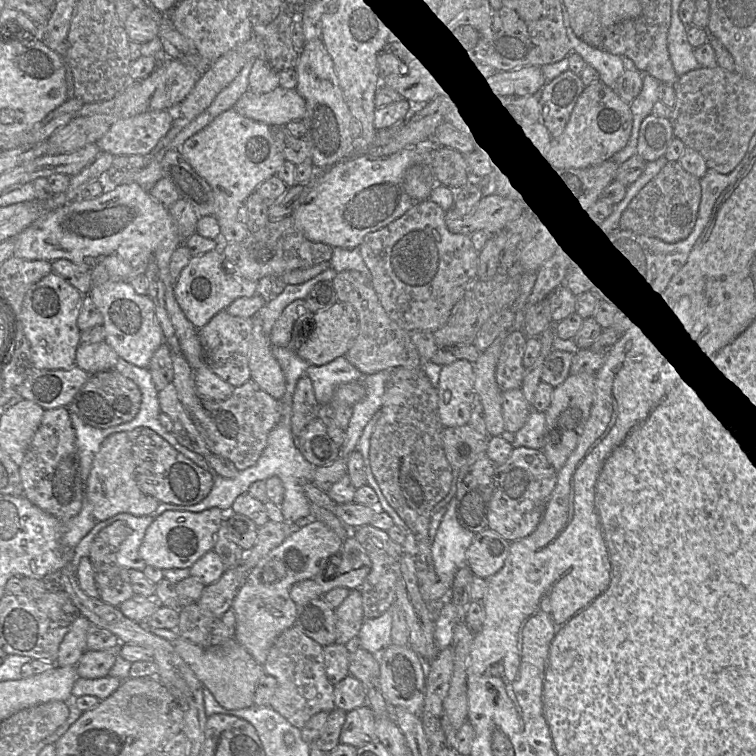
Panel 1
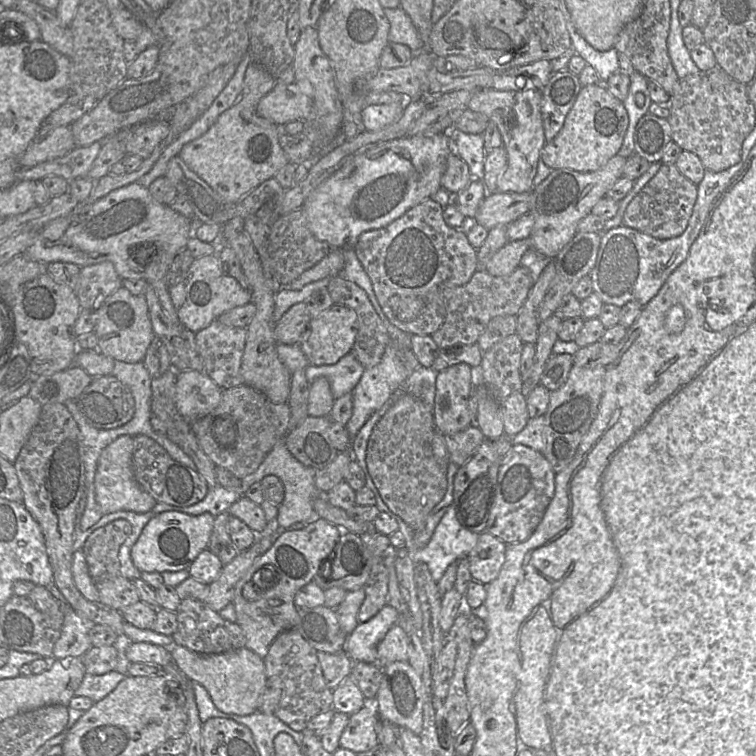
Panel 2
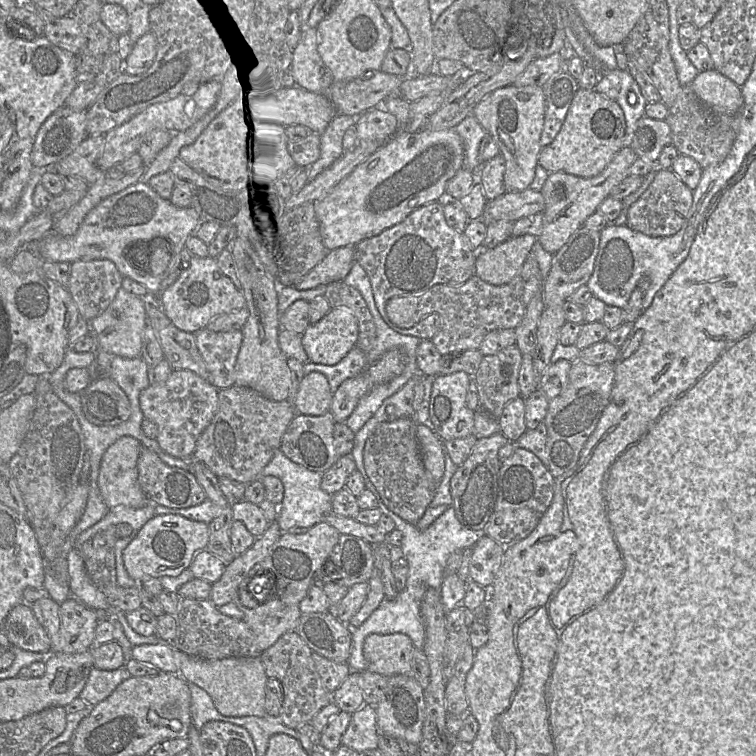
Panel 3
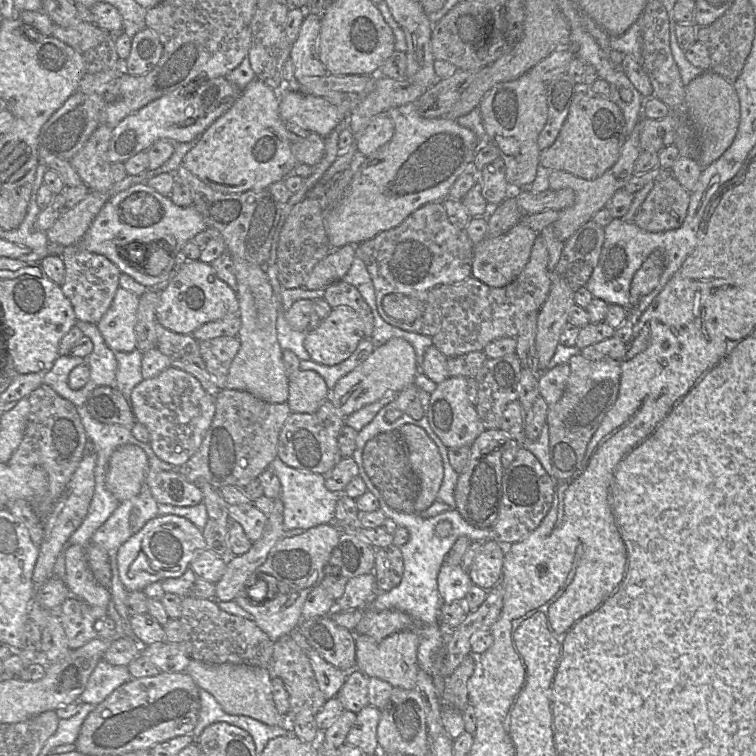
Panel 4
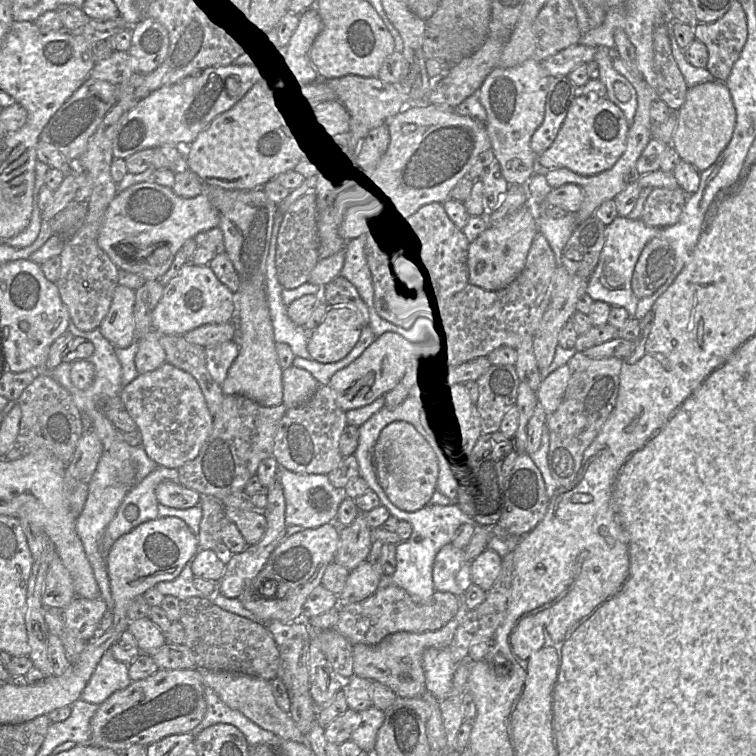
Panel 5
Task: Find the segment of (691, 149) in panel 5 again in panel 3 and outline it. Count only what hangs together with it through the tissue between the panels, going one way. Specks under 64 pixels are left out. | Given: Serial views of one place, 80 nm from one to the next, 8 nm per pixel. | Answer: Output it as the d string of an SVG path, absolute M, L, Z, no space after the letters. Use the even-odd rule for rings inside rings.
M714 68L700 72L690 87L714 111L736 115L743 106L741 87Z

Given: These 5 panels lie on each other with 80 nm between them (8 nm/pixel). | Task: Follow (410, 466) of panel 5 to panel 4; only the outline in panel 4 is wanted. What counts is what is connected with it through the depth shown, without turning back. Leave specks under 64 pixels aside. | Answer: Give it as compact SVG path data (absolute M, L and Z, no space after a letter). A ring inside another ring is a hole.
M405 424L398 430L409 463L416 474L420 490L414 504L414 512L421 513L436 500L444 476L441 454L426 431L414 424Z

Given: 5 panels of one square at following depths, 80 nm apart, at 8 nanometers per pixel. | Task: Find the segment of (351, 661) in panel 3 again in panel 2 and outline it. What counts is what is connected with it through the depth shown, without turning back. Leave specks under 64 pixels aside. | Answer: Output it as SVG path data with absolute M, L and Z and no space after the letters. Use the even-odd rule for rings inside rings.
M368 468L366 472L366 486L371 486L371 488L375 491L374 495L376 498L376 507L380 512L388 514L397 522L398 530L402 533L404 537L404 547L408 550L411 559L414 563L425 563L428 566L431 576L435 582L438 582L443 577L445 571L447 570L450 564L454 562L459 562L461 559L465 559L468 557L468 554L476 546L480 534L467 530L459 523L456 517L455 507L453 503L448 507L446 514L442 517L439 524L435 528L435 531L429 543L423 548L418 548L413 541L413 531L400 517L395 515L384 503L378 489L376 488L368 472ZM386 604L367 622L359 623L347 636L345 651L353 662L378 664L377 645L400 622L399 612Z

